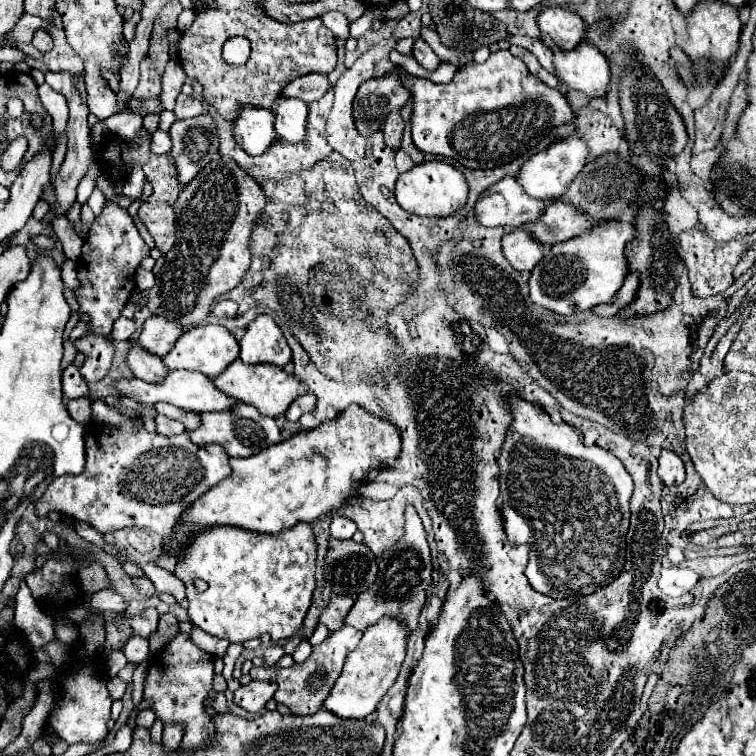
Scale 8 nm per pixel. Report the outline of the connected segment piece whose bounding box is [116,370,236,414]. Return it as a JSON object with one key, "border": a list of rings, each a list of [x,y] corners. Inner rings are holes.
{"border":[[[172,370],[170,374],[166,374],[166,378],[162,382],[144,382],[138,378],[130,378],[130,380],[118,380],[116,382],[116,390],[120,392],[120,396],[132,398],[136,402],[142,404],[156,404],[156,402],[166,402],[184,410],[192,410],[192,412],[218,412],[218,410],[228,410],[230,406],[236,404],[236,400],[228,398],[226,394],[222,394],[208,376],[200,374],[200,372],[188,372],[188,370]]]}

